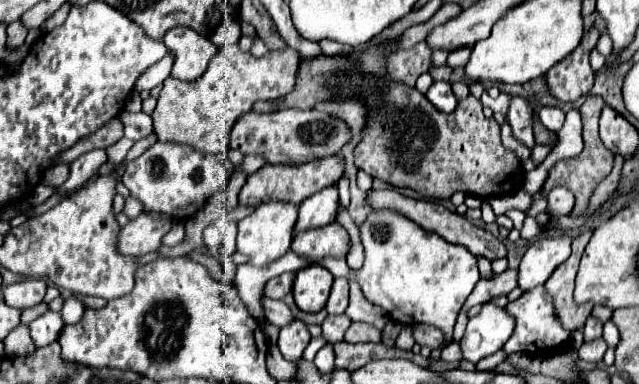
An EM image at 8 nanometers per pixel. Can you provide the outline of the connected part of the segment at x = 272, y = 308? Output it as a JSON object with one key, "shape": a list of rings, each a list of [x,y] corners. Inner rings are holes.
{"shape":[[[263,296],[263,308],[265,308],[265,316],[267,320],[277,326],[277,328],[283,328],[287,324],[291,324],[293,316],[291,316],[291,310],[287,308],[285,302],[281,300],[271,300],[267,296]]]}

